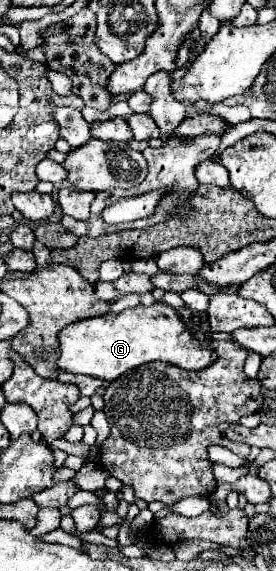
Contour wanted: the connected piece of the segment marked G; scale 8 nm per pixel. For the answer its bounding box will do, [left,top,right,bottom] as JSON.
[57,302,217,380]

